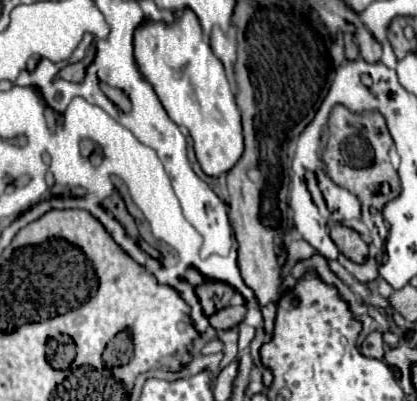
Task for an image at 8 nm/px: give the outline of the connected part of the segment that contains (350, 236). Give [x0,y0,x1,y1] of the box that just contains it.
[331,224,367,264]

